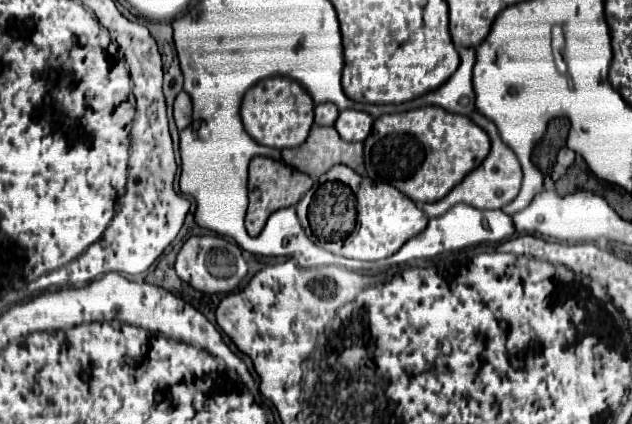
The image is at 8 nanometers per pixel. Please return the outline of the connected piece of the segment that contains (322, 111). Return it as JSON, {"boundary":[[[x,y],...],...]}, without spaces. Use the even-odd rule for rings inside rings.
{"boundary":[[[319,104],[315,106],[315,124],[317,126],[333,126],[339,116],[339,110],[335,104]]]}

